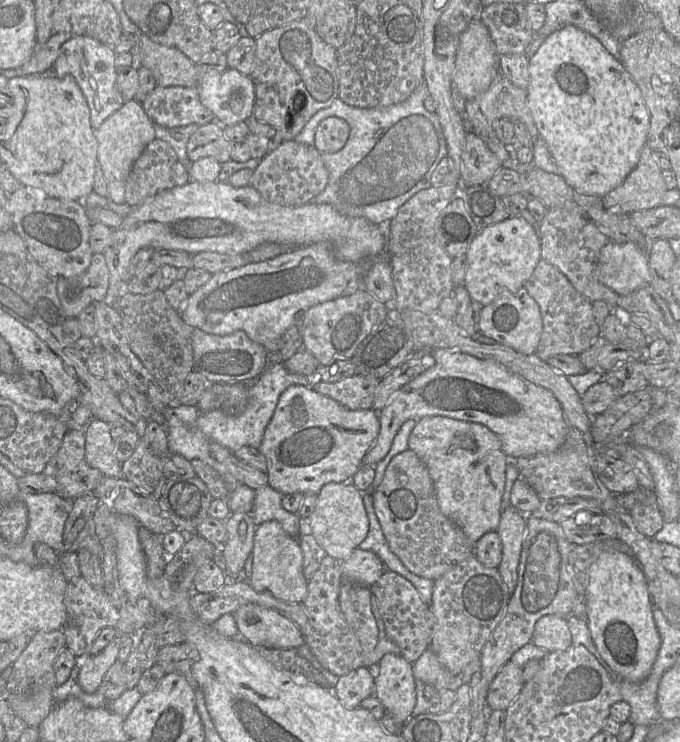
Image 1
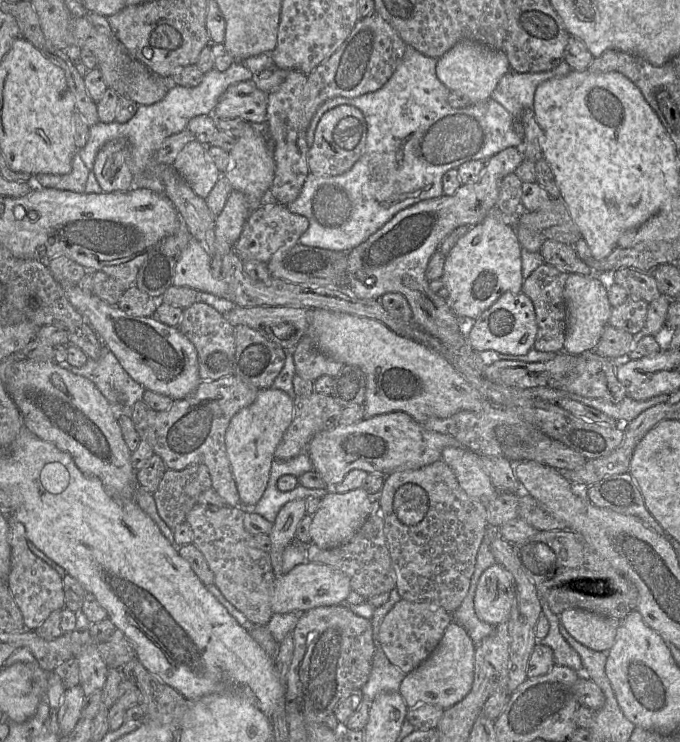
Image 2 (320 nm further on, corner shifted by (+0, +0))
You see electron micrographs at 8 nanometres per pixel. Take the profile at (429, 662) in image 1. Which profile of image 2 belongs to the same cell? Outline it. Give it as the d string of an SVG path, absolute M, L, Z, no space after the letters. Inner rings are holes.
M452 621L431 656L403 679L399 692L407 707L410 709L420 704L433 704L446 710L460 702L472 687L475 650L476 645L467 631Z

